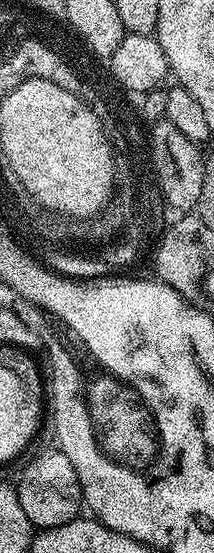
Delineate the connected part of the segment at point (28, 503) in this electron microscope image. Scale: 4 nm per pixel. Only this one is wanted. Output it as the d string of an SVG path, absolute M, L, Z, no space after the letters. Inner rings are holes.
M56 448L39 450L36 456L23 468L19 476L17 491L21 510L25 510L25 518L36 529L65 526L65 522L80 519L84 511L83 491L77 478L77 470L73 470L73 462L65 458L65 454Z

